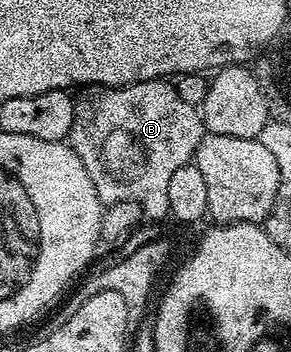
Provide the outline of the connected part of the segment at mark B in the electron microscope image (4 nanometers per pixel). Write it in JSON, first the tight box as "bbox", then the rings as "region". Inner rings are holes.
{"bbox":[67,79,206,218],"region":[[[168,79],[119,87],[90,85],[81,88],[74,100],[74,123],[70,127],[67,140],[78,159],[82,159],[82,167],[86,167],[90,183],[94,183],[94,191],[98,191],[101,206],[133,201],[138,203],[138,207],[142,207],[145,218],[167,218],[169,211],[166,186],[170,184],[170,178],[174,176],[174,171],[178,171],[178,167],[189,164],[195,158],[198,143],[206,132],[201,110],[186,103],[186,99],[178,95],[175,84]]]}

